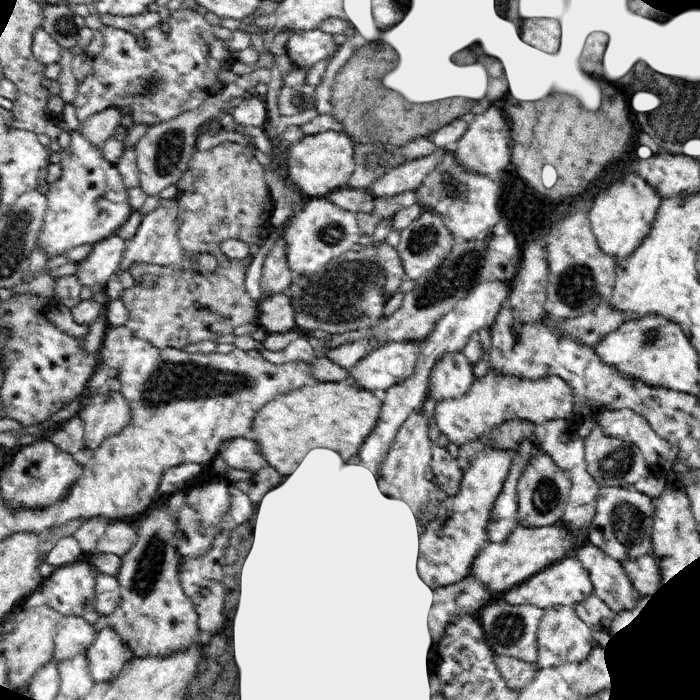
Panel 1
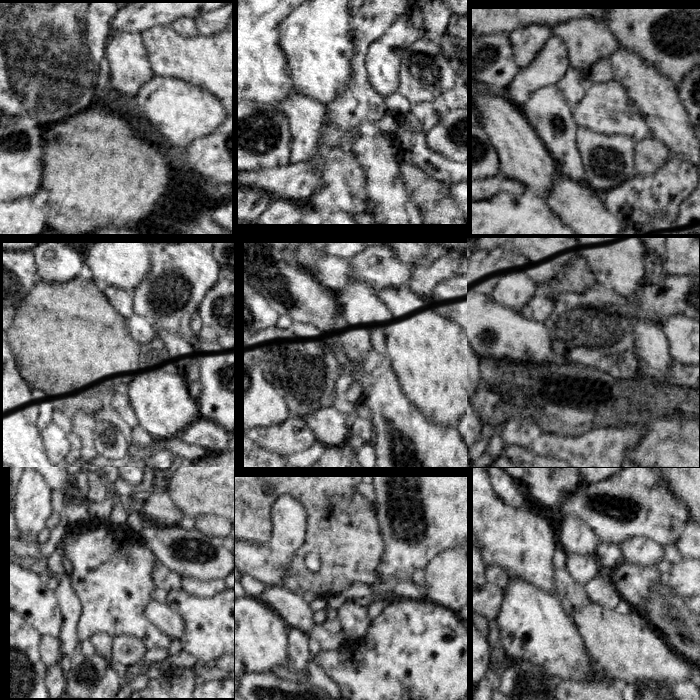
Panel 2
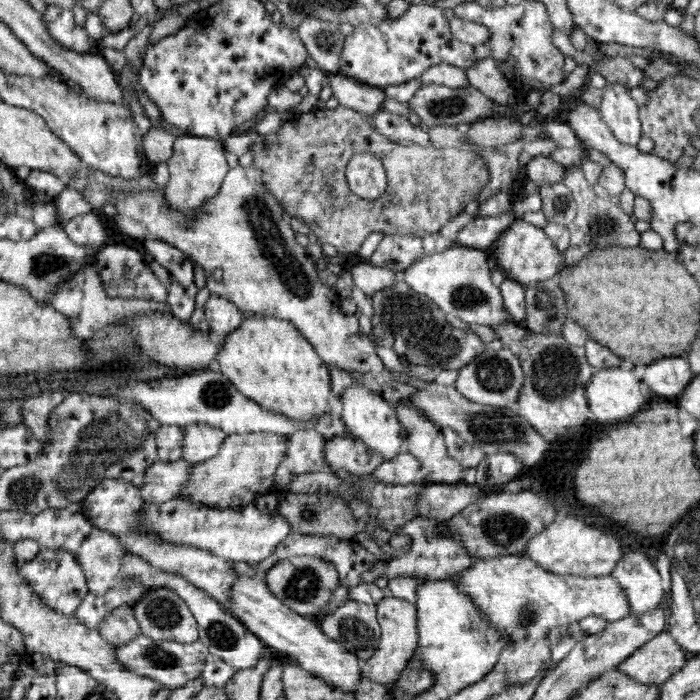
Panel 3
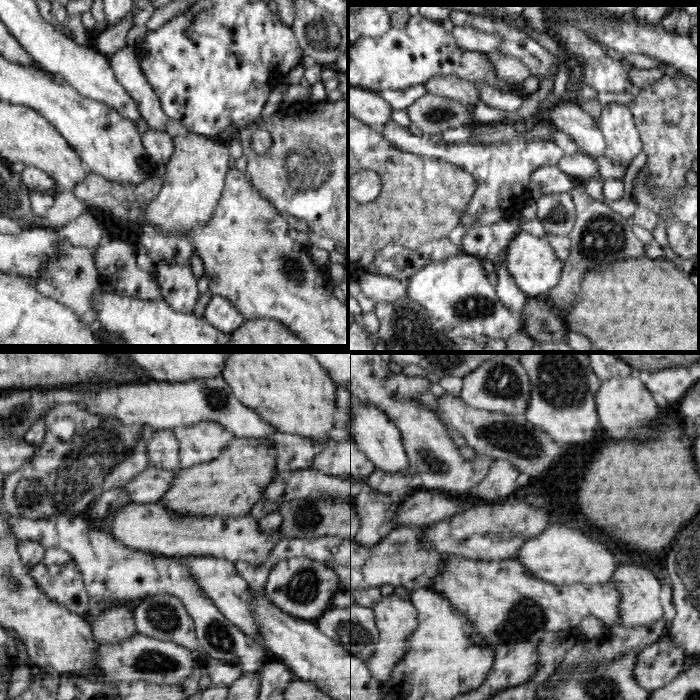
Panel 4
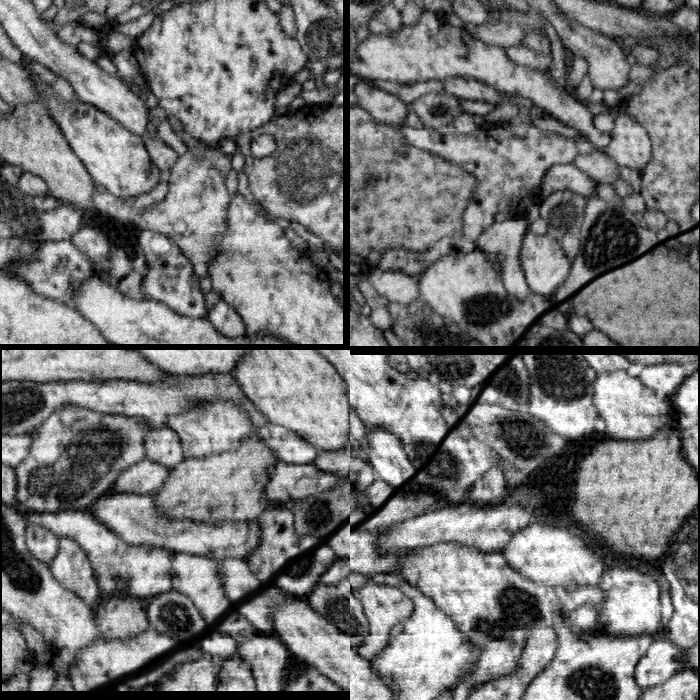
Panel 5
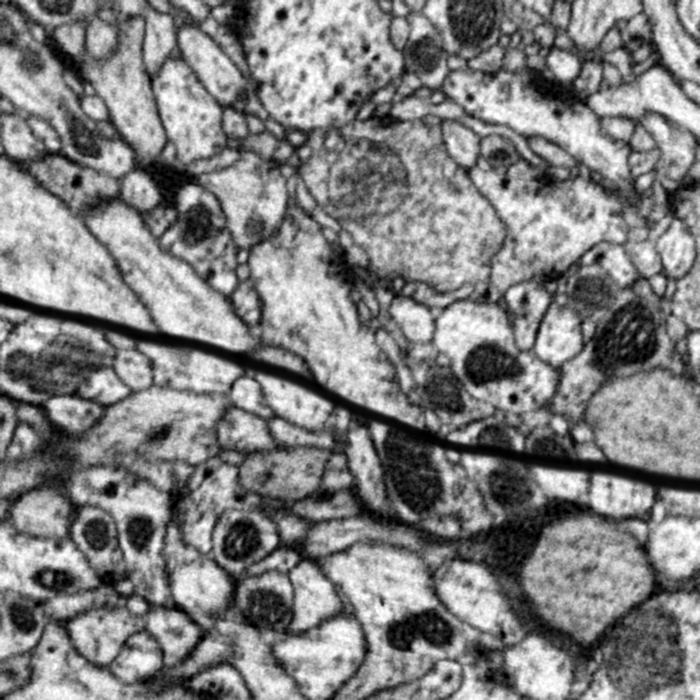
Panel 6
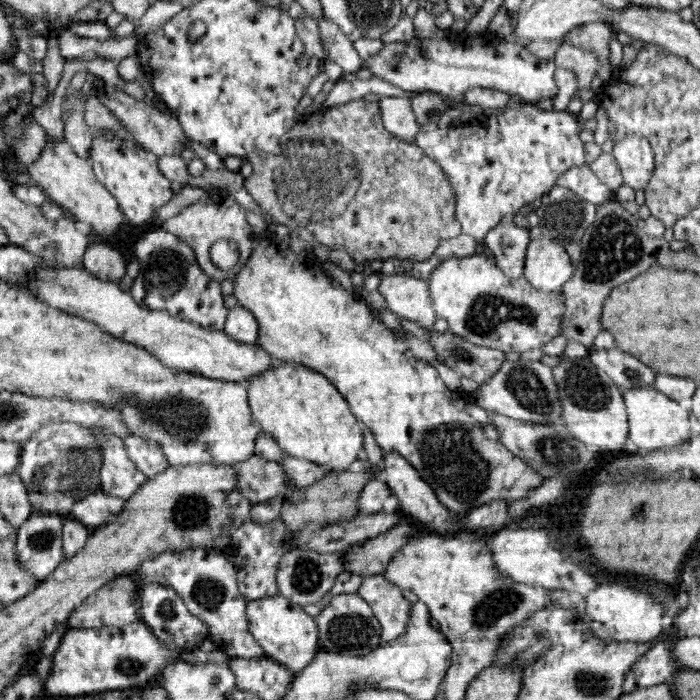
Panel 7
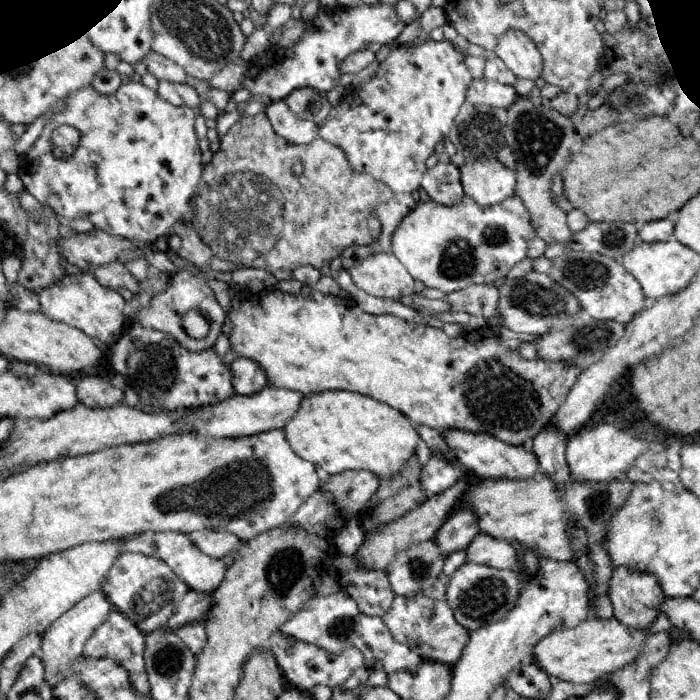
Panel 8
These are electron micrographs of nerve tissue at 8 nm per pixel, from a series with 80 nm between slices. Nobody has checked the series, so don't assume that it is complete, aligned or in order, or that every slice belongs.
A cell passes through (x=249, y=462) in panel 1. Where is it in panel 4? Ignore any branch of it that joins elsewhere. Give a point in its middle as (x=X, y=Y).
(x=221, y=312)

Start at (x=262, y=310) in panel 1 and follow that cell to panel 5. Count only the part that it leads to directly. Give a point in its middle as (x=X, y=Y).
(x=398, y=288)

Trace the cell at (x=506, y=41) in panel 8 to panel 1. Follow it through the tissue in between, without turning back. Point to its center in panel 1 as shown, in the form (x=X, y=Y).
(x=228, y=1)

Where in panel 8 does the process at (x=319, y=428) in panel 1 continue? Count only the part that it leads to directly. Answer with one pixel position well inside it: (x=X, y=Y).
(x=340, y=431)

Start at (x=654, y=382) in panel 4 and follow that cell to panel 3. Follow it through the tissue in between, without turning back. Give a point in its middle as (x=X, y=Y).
(x=668, y=376)

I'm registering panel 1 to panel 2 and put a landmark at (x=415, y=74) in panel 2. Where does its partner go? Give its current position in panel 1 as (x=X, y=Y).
(x=608, y=453)

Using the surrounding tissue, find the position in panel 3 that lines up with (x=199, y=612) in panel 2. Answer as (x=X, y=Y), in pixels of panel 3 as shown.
(x=431, y=47)

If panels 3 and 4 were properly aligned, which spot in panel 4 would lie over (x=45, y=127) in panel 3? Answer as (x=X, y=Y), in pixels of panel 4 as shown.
(x=41, y=121)

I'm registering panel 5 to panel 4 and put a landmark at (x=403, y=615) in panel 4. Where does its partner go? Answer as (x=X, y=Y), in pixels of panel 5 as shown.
(x=395, y=607)

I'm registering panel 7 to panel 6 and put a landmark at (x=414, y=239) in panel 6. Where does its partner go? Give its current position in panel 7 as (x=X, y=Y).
(x=377, y=216)

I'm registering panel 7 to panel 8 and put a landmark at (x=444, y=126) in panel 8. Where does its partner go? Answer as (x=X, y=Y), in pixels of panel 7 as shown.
(x=538, y=196)

